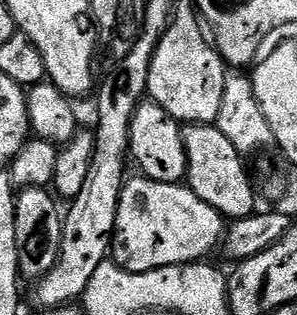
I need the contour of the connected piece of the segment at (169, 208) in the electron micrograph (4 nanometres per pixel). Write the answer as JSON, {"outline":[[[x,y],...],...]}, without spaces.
{"outline":[[[143,175],[125,180],[124,189],[120,193],[118,203],[118,219],[116,230],[112,233],[111,260],[120,268],[130,272],[148,272],[171,265],[189,265],[192,262],[203,262],[224,240],[226,219],[210,203],[202,203],[198,195],[188,188],[187,184],[171,185],[158,183]]]}

